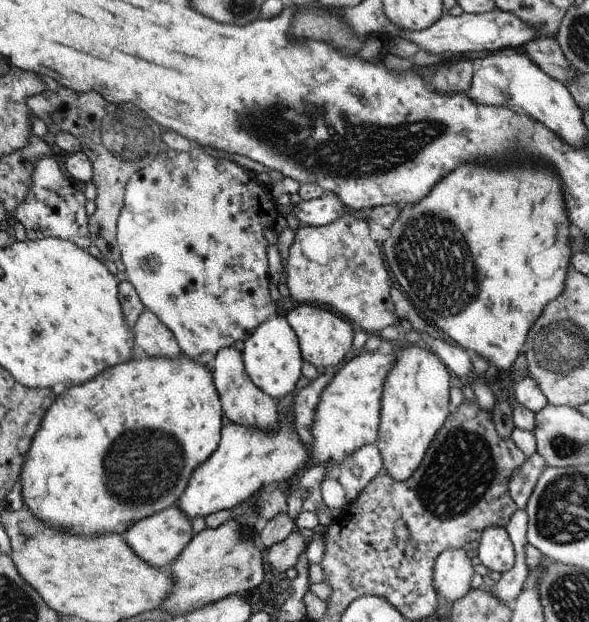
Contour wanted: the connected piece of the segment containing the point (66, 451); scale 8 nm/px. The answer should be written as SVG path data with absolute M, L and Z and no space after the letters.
M184 353L178 359L167 357L144 357L116 365L114 369L106 369L106 373L100 373L94 377L94 381L88 381L86 385L74 385L59 389L57 399L48 409L41 427L34 435L34 445L30 445L30 453L26 455L26 469L21 469L23 507L30 510L34 517L45 522L46 527L70 533L70 535L82 535L82 537L102 537L109 533L122 535L129 531L137 521L145 520L160 513L163 509L172 508L185 493L185 489L192 479L193 472L205 463L214 451L217 451L220 443L220 431L224 423L225 413L222 413L221 396L216 393L217 386L214 385L212 369L194 361Z

